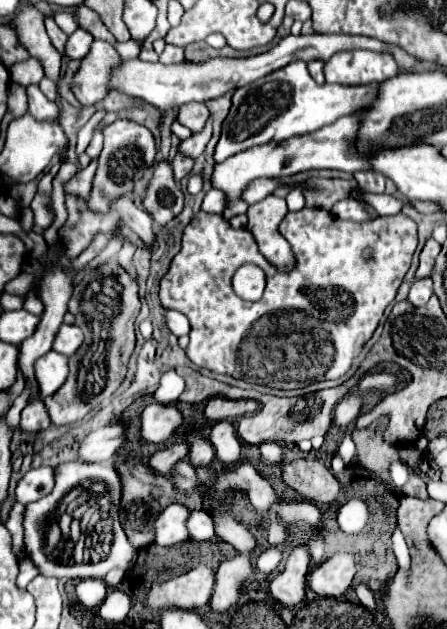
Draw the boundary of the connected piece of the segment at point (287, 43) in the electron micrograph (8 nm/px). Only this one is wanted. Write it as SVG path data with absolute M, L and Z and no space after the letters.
M300 34L300 36L288 36L282 38L282 42L278 46L274 46L270 52L260 54L260 56L252 56L252 58L214 58L202 64L192 64L192 62L184 62L180 66L164 66L160 62L150 64L150 62L142 62L140 58L134 60L124 60L120 62L112 74L110 74L110 90L118 90L126 96L132 98L140 98L152 106L156 106L158 110L166 112L166 110L176 110L182 104L188 102L206 102L210 98L220 98L222 94L236 90L240 86L246 86L258 78L264 78L266 74L278 70L280 66L286 66L288 62L300 58L304 62L310 60L328 60L334 52L342 52L342 50L356 50L356 48L364 48L364 50L376 50L376 52L390 52L398 66L410 68L416 64L416 58L412 58L410 54L404 54L402 48L392 46L392 44L384 44L380 40L374 38L364 38L364 36L344 36L344 34Z

